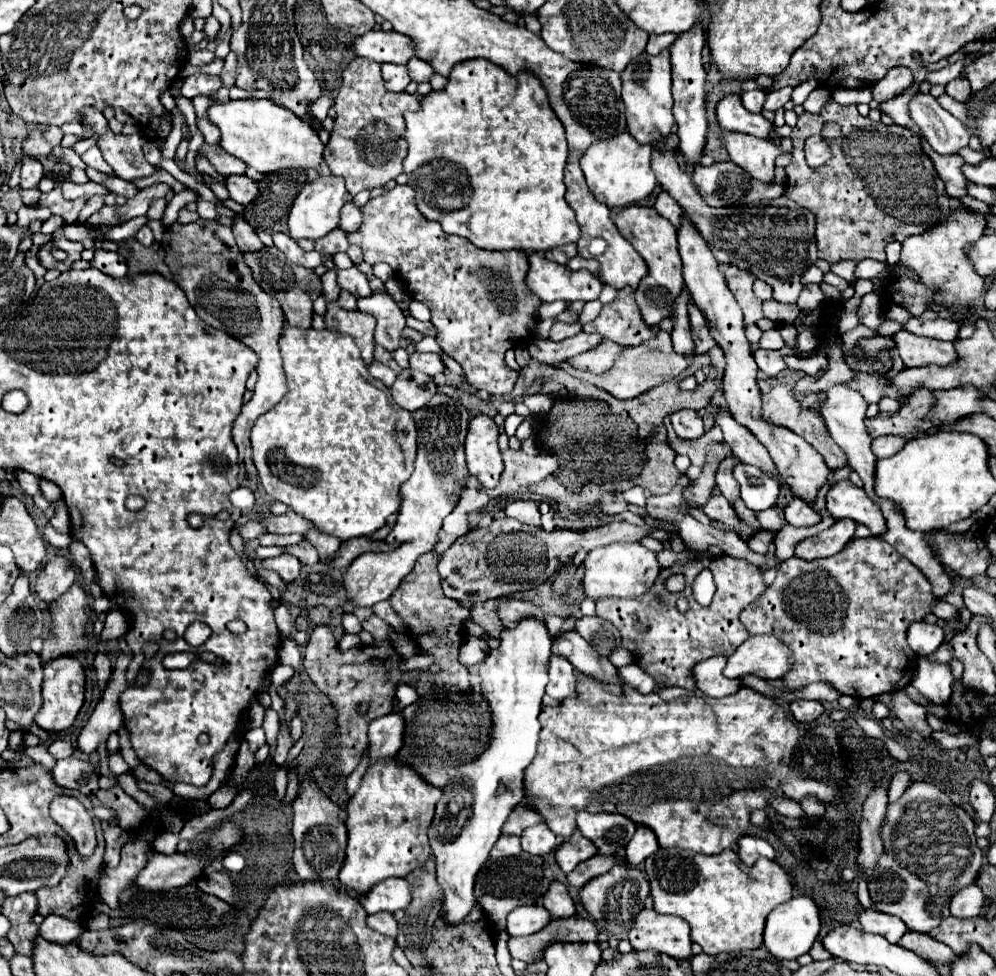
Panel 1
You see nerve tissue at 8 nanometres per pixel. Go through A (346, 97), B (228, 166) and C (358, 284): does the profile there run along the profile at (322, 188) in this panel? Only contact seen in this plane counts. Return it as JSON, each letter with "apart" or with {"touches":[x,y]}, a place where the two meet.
{"A":{"touches":[342,179]},"B":"apart","C":"apart"}

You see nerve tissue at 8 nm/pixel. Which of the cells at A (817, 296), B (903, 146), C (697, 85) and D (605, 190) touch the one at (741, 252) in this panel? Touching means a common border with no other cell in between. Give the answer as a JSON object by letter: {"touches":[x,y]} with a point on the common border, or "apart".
{"A":{"touches":[799,295]},"B":{"touches":[814,217]},"C":{"touches":[677,143]},"D":{"touches":[652,166]}}

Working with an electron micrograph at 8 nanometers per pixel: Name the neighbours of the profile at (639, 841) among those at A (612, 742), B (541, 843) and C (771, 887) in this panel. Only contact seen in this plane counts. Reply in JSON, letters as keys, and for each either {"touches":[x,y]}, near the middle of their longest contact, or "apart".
{"A":{"touches":[653,833]},"B":"apart","C":{"touches":[648,856]}}

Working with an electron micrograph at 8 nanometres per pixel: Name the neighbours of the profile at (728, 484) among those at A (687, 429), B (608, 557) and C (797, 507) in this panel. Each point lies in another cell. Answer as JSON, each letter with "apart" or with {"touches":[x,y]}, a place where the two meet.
{"A":"apart","B":"apart","C":"apart"}

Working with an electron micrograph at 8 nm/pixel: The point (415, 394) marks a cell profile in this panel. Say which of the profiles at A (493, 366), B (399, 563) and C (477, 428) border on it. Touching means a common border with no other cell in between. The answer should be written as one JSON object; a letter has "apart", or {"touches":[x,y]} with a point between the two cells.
{"A":"apart","B":{"touches":[427,403]},"C":"apart"}

